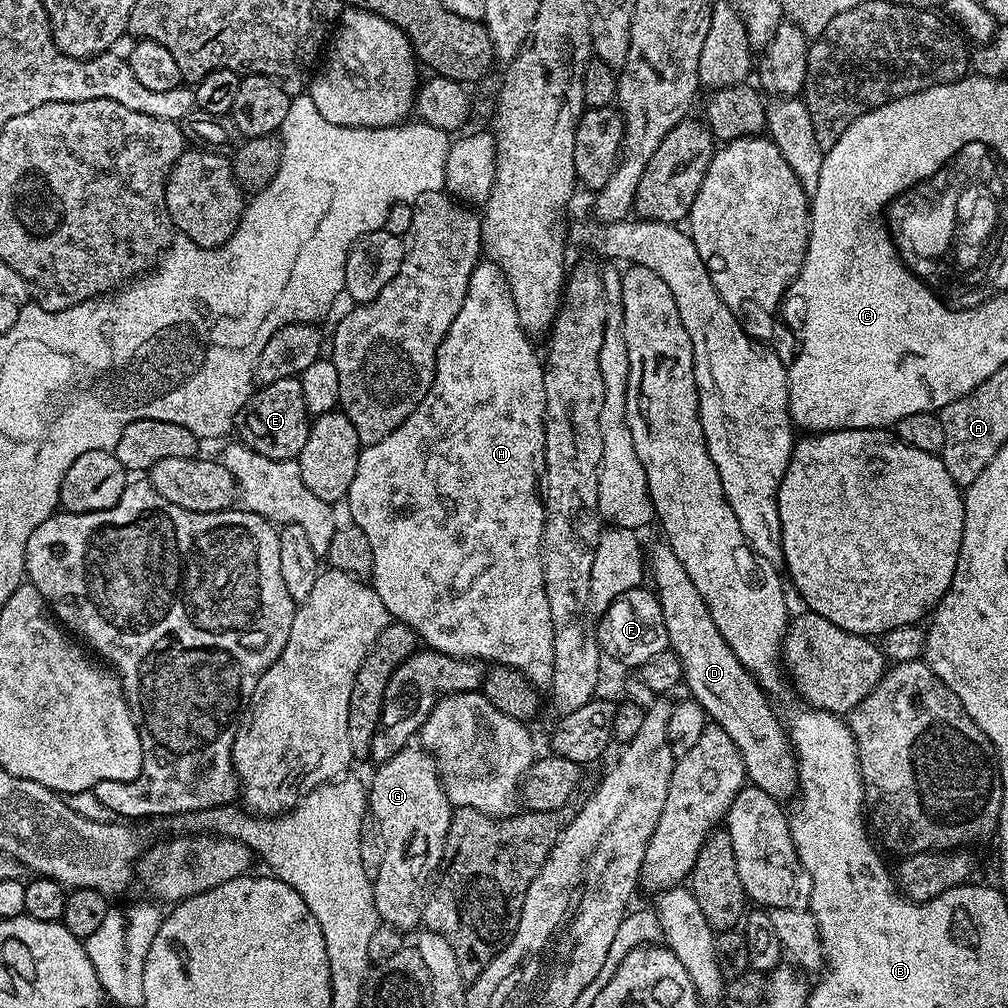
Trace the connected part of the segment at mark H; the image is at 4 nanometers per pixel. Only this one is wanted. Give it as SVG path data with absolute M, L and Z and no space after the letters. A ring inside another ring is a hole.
M491 262L477 264L475 270L470 274L470 286L468 287L466 298L462 302L462 310L458 310L458 314L454 318L454 322L450 326L446 338L440 344L440 349L436 355L436 377L432 383L432 391L428 393L426 403L419 410L413 412L410 418L406 418L406 422L402 422L402 426L398 426L398 430L390 430L390 434L386 434L386 438L361 447L360 457L358 458L358 470L354 470L354 482L350 482L346 505L348 504L348 512L352 515L349 516L351 523L357 524L362 530L362 534L366 534L366 538L370 538L370 550L374 554L370 583L375 588L378 598L382 598L382 604L386 606L388 615L393 621L414 629L419 639L423 643L424 640L428 643L425 645L431 651L441 652L444 656L455 656L461 660L479 660L481 662L491 662L492 664L504 664L507 668L513 668L514 671L520 673L529 684L533 686L539 686L539 684L548 686L552 683L552 667L554 666L554 622L552 621L550 602L546 602L546 590L544 589L544 557L542 555L542 545L544 542L544 501L538 495L542 488L542 465L544 463L544 415L546 414L546 390L544 389L545 365L542 363L541 357L540 360L536 357L536 352L532 349L528 336L529 333L520 324L518 310L514 306L512 296L508 293L508 284L504 281L503 270L500 269L498 264Z

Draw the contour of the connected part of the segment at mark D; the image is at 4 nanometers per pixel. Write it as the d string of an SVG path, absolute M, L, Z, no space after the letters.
M663 539L656 540L649 548L647 545L646 556L650 561L650 580L652 576L651 583L666 618L668 648L682 661L682 680L685 685L688 683L691 697L704 707L709 721L730 734L744 759L747 779L777 800L791 801L800 786L800 769L785 725L768 705L769 697L738 662L718 626L714 626L702 594L690 582L690 574L686 574L670 545Z

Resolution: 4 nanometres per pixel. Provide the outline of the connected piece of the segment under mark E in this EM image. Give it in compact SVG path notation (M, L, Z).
M295 376L257 387L238 417L239 439L250 450L271 460L295 460L300 455L310 427L310 413L302 398L302 386Z

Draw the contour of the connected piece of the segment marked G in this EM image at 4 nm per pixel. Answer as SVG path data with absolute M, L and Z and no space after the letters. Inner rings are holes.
M409 746L403 748L394 758L375 769L372 784L367 785L368 806L370 815L378 818L386 838L386 859L382 862L382 870L378 870L378 878L374 881L374 906L383 923L399 930L421 927L424 918L424 907L428 901L430 881L434 873L441 867L444 859L444 843L448 841L448 831L452 821L454 806L444 792L440 774L436 770L436 760L432 753L425 752L423 747Z

